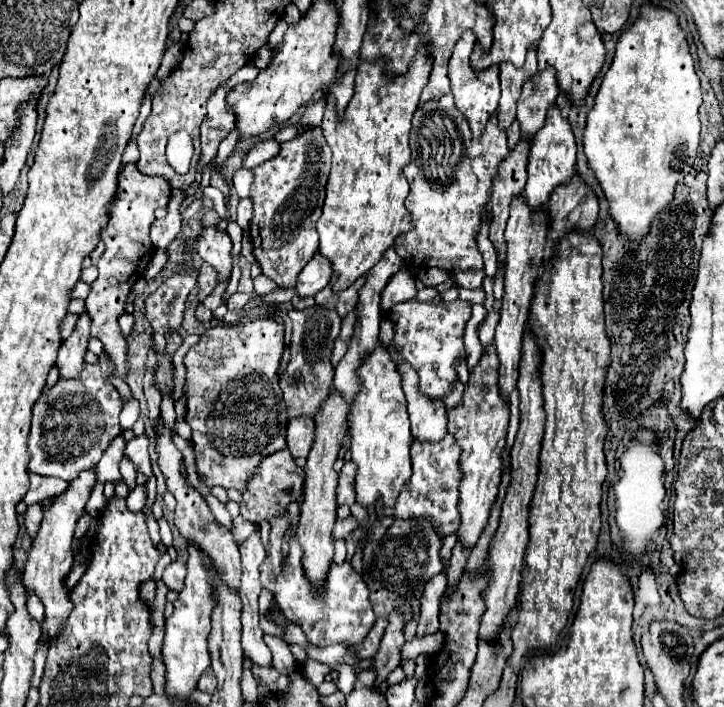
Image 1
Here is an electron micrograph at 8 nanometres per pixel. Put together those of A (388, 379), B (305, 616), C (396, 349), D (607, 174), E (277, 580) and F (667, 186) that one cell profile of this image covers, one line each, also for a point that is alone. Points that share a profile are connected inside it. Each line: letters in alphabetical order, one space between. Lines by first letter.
A
B E
C
D F

